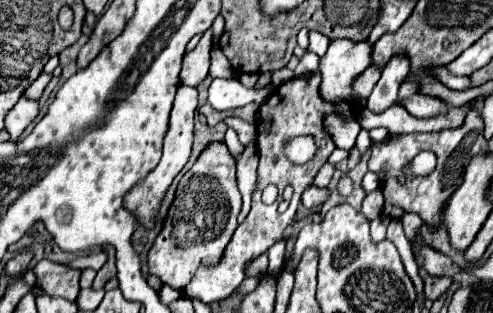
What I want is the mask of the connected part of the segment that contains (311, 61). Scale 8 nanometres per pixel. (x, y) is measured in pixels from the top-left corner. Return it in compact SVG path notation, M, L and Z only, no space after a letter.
M306 50L299 60L294 71L294 76L299 77L305 74L314 74L318 72L319 62L320 58L316 54Z

